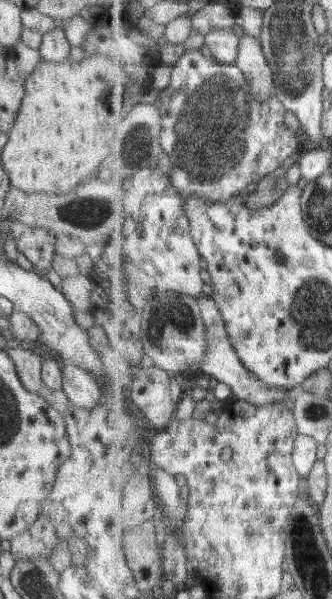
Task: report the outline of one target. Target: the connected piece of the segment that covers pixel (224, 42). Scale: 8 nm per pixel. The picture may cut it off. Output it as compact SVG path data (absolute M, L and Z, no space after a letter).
M216 29L206 35L206 51L218 60L237 64L242 46L242 32L238 29Z

